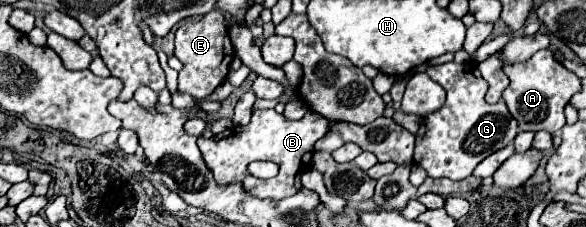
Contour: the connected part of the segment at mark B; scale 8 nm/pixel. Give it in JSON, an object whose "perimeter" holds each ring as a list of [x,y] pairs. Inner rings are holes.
{"perimeter":[[[253,110],[251,122],[245,126],[235,126],[229,136],[215,134],[211,138],[197,138],[197,144],[203,152],[203,160],[213,172],[215,180],[219,184],[231,184],[231,182],[243,182],[245,190],[249,194],[261,196],[261,198],[287,198],[297,194],[301,186],[301,176],[309,166],[312,166],[313,144],[325,136],[329,130],[329,122],[323,116],[317,116],[315,112],[307,112],[305,120],[291,122],[283,114],[277,114],[275,110]],[[253,160],[273,160],[279,164],[279,174],[271,180],[257,180],[247,172],[247,166]]]}

